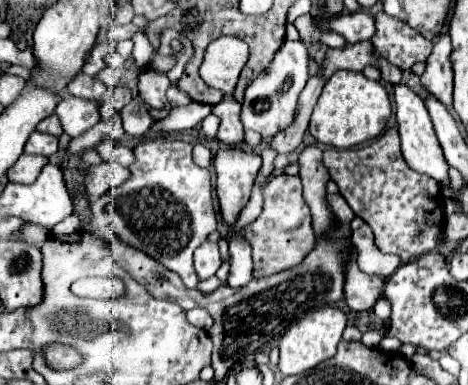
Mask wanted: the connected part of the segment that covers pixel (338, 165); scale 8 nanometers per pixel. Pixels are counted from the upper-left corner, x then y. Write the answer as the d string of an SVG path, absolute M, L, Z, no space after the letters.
M388 128L382 138L372 142L368 148L328 148L324 152L324 166L354 214L372 228L380 252L396 254L402 262L408 262L438 246L444 226L444 214L440 212L440 186L434 184L432 178L410 170L402 156L396 128Z

